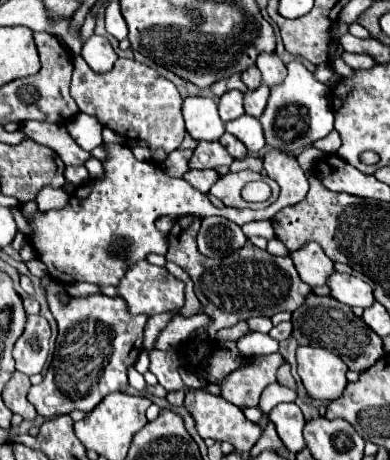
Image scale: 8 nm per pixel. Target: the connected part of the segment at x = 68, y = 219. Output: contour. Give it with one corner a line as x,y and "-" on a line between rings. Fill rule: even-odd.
110,143
106,145
108,157
102,161
104,177
90,179
72,191
70,201
62,209
42,212
34,201
22,205
21,212
32,228
31,242
48,270
48,275
56,281
76,283
88,281
96,285
116,285
126,269
136,261
142,261
148,253
166,255
168,239
160,233
154,223
158,217
168,214
194,215
194,217
210,217
220,215
236,225
244,225
258,219
272,219
280,209
288,205
300,203
308,193
308,179
300,163
292,153
268,151
264,155
264,169
268,177
275,180
280,187
280,197
276,203
266,207
264,211
252,209
230,209
230,207
214,207
204,193
198,193
184,179
176,179
166,175
166,171
152,161
138,161
130,147
-
62,257
62,259
60,259
-
64,257
70,257
68,261

